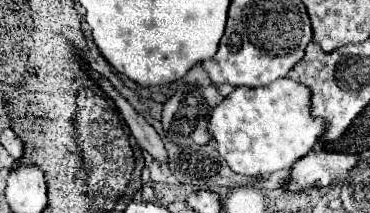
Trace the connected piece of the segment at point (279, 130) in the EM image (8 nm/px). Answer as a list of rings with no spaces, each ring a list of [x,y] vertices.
[[[291,77],[277,79],[267,87],[235,87],[209,117],[209,131],[217,141],[219,155],[241,175],[265,175],[291,169],[305,157],[325,133],[325,119],[311,115],[309,89]]]

